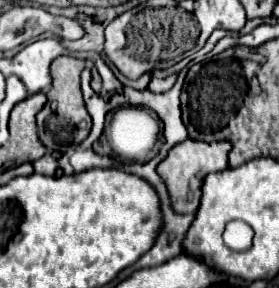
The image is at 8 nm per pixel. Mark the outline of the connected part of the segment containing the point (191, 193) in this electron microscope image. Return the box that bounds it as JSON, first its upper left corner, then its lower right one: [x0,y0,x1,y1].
[158,139,232,213]

